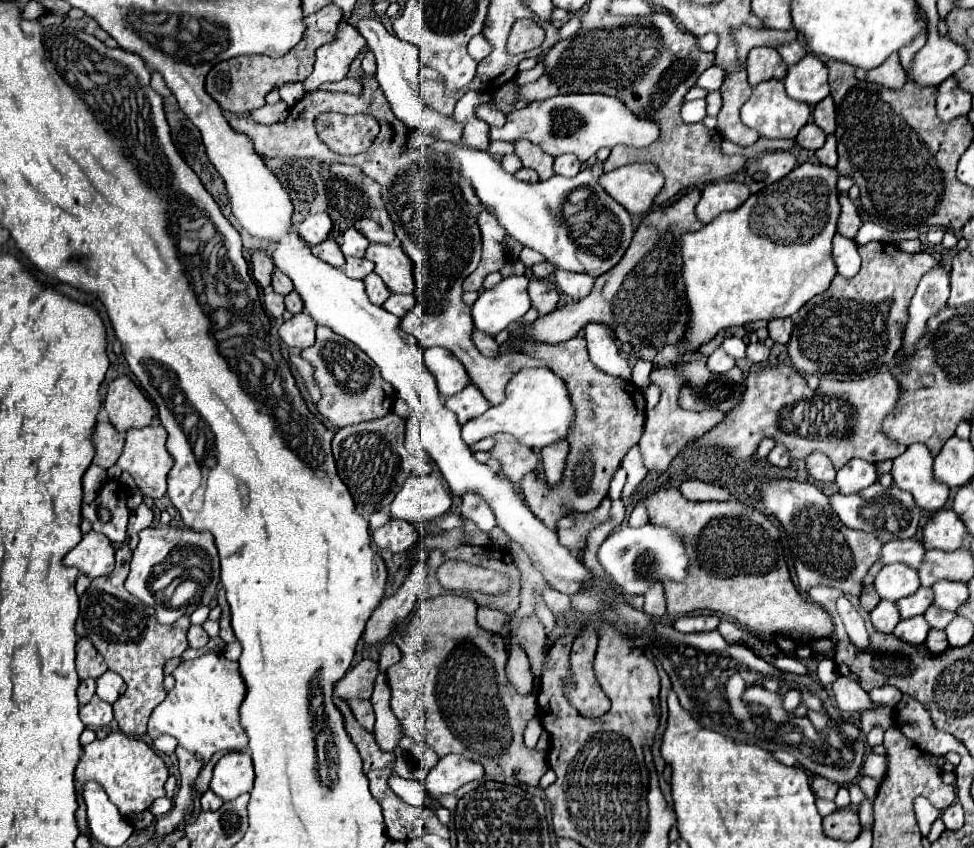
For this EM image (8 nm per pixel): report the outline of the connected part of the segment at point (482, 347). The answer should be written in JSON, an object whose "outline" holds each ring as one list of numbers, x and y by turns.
{"outline":[[473,331,473,343,475,347,485,355,485,357,495,357,499,355,499,345,495,343,493,337,481,333,481,331]]}

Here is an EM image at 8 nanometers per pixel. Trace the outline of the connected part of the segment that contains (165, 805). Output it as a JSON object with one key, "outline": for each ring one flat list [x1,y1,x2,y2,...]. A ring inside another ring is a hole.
{"outline":[[159,797,159,799,155,799,155,803,151,805,151,813,153,813,155,817,163,817,165,813,171,811,171,807,173,807,173,801,171,801,169,797]]}

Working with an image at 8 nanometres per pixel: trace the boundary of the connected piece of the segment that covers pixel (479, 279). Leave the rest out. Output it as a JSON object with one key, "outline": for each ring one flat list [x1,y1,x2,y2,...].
{"outline":[[483,211,477,215,477,223,481,229,481,239,483,239,483,257,479,267,463,281,463,291,479,291,483,285,483,279,489,273,501,271,501,267,511,261,511,257,507,257,503,247,505,231,503,227,499,227,497,219,489,215,487,211]]}

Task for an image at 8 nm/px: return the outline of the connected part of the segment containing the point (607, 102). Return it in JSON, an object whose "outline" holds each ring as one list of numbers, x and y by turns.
{"outline":[[599,93,589,95,555,95,551,99,529,103,525,109,511,111,503,127,489,127,489,139,517,141,529,139,539,145,545,153,559,157,563,153,573,153,585,163,601,147,613,149,615,145,647,147,659,137,659,127,653,121,635,117,619,99]]}

